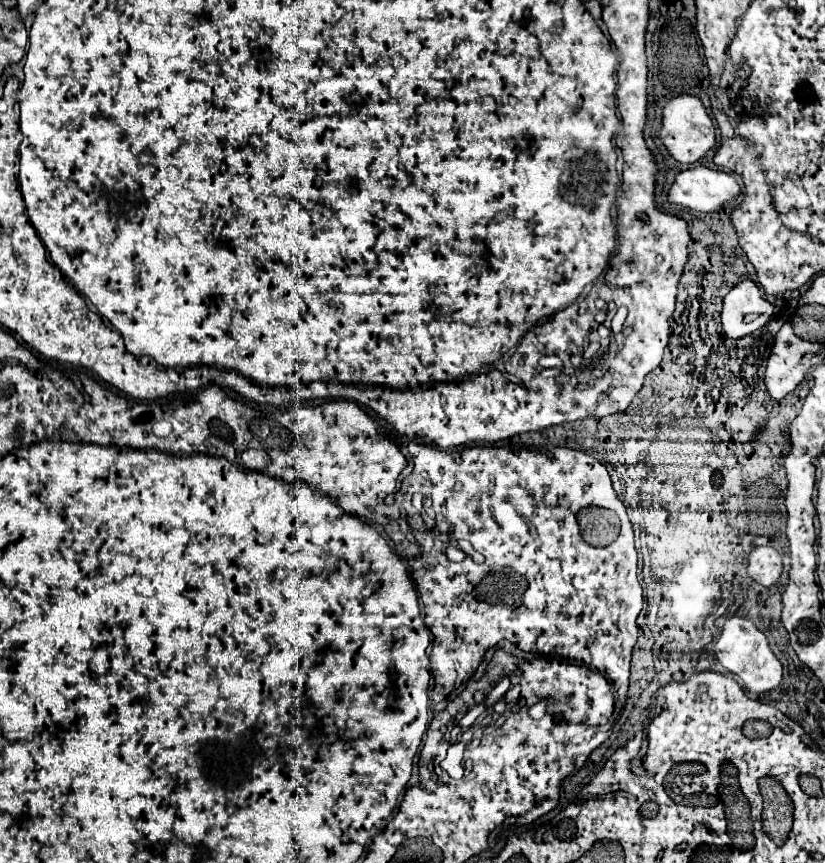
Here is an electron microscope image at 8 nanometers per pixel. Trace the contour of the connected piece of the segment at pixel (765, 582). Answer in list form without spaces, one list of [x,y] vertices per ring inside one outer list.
[[[756,547],[748,557],[748,575],[762,587],[772,587],[782,575],[782,557],[772,547]]]

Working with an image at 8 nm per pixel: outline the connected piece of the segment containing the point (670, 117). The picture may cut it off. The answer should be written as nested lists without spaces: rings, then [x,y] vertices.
[[[678,95],[672,101],[664,105],[662,111],[662,129],[658,131],[658,139],[664,143],[668,153],[684,165],[690,165],[698,161],[700,157],[706,155],[708,149],[714,147],[716,137],[714,137],[714,123],[708,117],[702,101],[692,95]]]

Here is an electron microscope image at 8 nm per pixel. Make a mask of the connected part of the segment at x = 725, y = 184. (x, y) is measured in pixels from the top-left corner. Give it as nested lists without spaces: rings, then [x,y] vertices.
[[[700,165],[676,175],[668,191],[668,201],[692,211],[710,213],[718,211],[718,207],[726,201],[738,197],[738,193],[740,187],[730,173]]]

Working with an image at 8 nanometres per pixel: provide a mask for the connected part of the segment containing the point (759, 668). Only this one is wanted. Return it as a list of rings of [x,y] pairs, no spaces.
[[[744,617],[726,619],[722,633],[714,645],[714,653],[716,653],[716,659],[720,661],[720,665],[726,671],[738,675],[742,679],[744,687],[752,695],[768,693],[768,691],[776,689],[782,681],[782,663],[776,659],[772,649],[768,647],[768,639],[764,637],[764,633],[750,619],[744,619]]]

